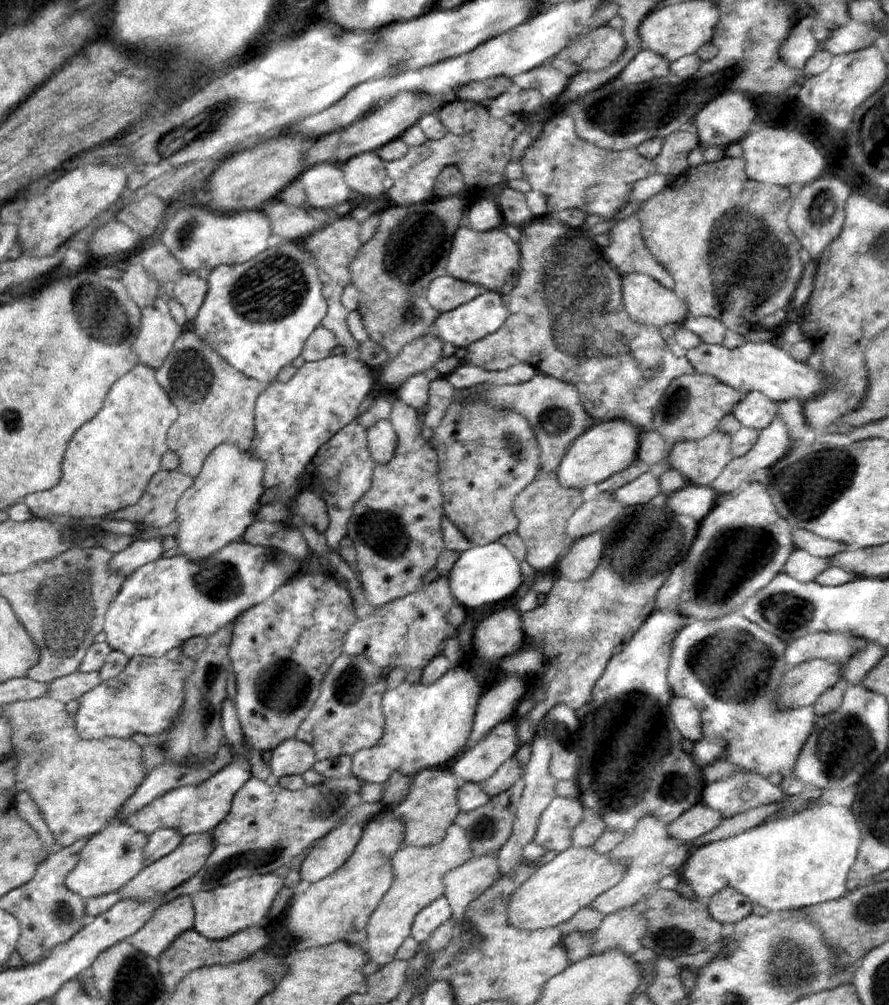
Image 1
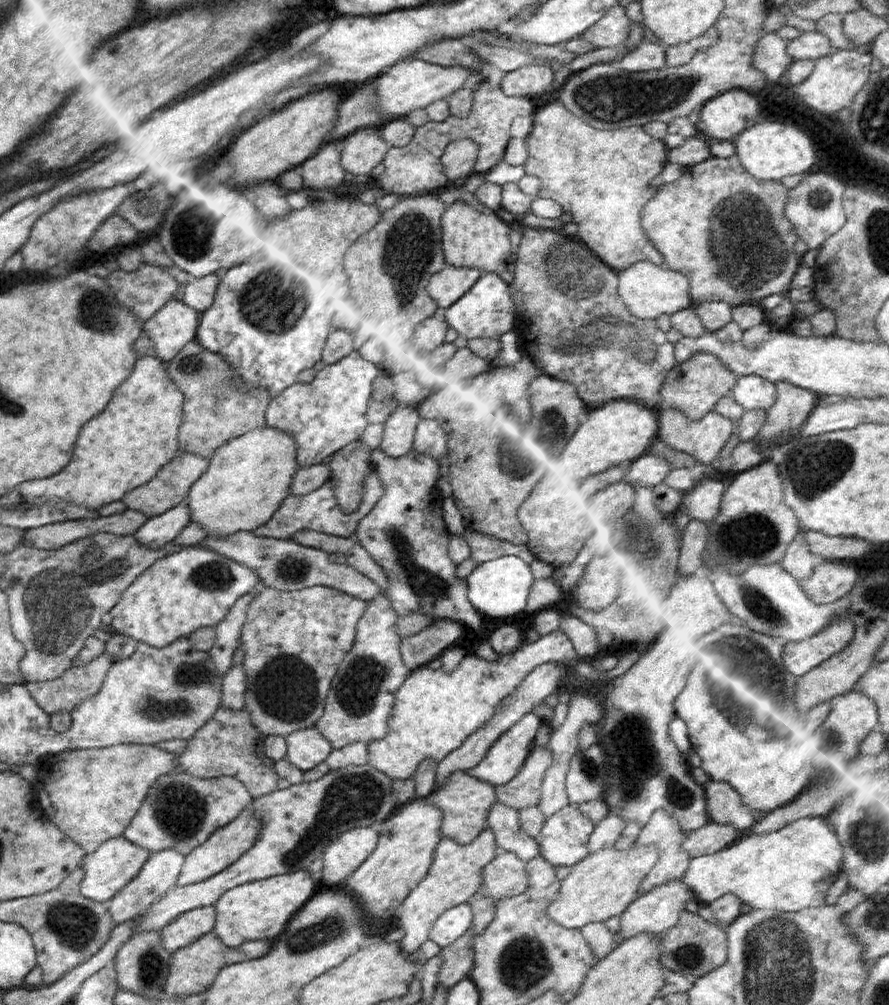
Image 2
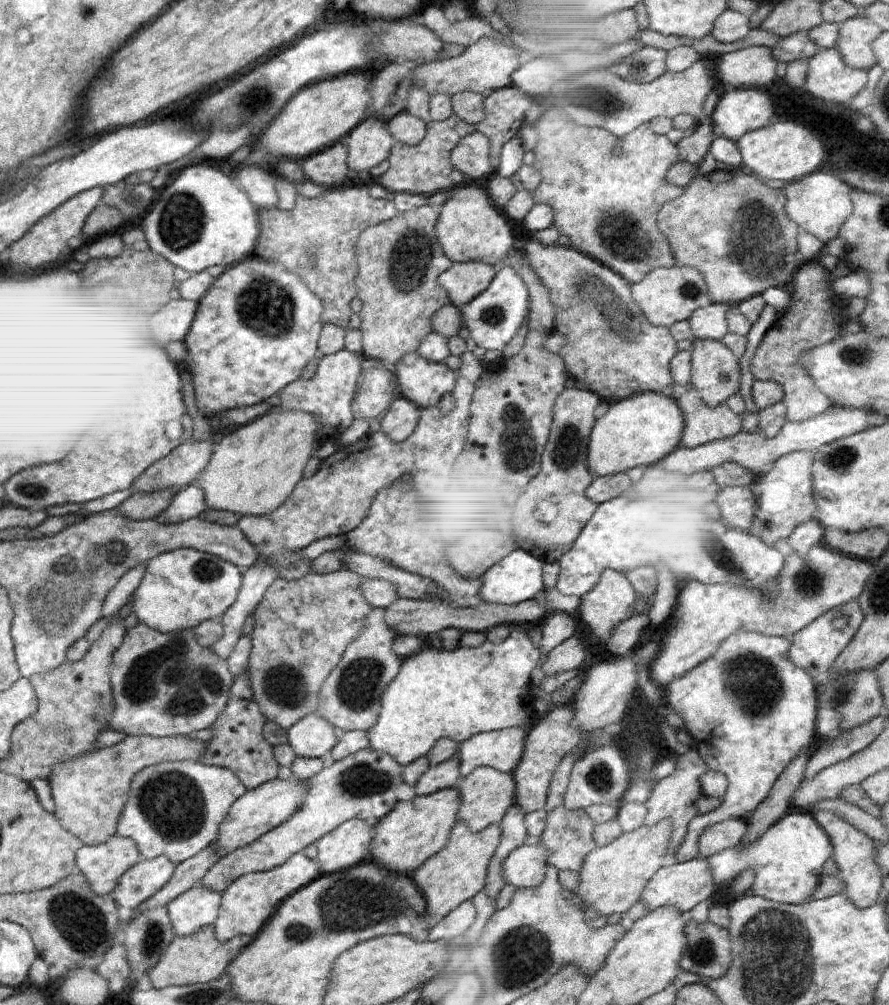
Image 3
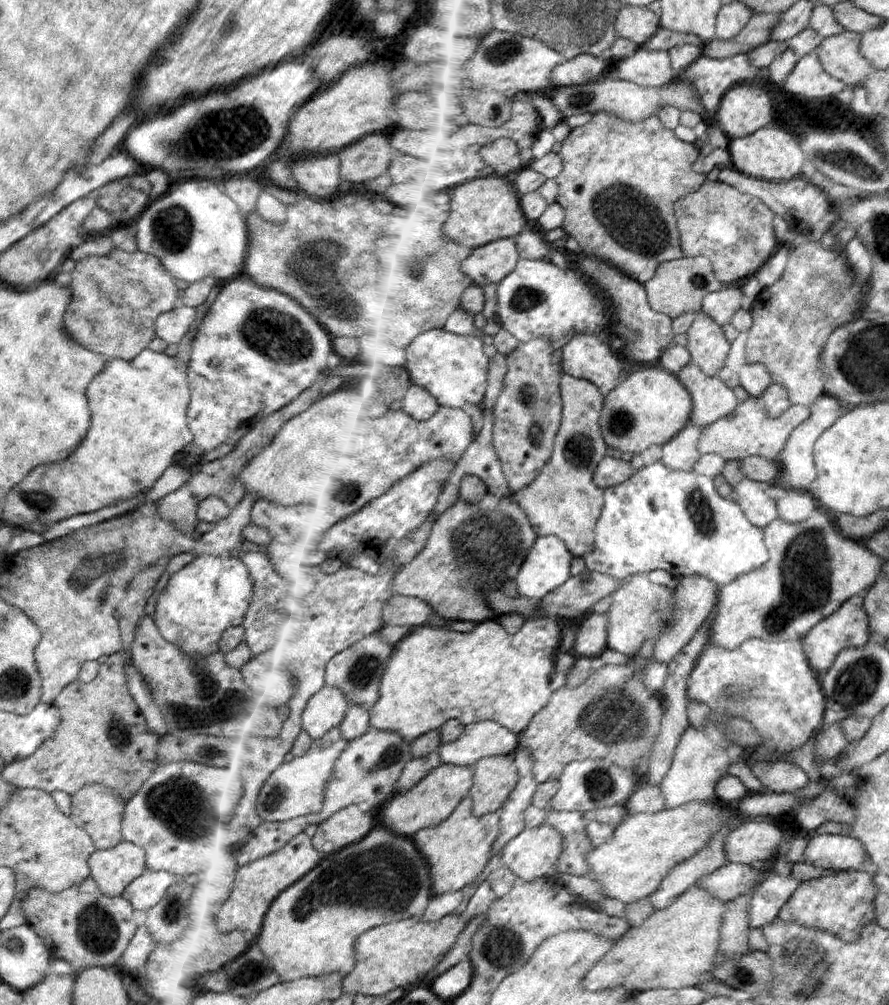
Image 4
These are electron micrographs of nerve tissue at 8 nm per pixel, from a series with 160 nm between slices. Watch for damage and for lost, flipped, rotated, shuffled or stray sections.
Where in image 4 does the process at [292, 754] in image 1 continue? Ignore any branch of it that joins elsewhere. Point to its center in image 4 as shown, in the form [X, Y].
[327, 709]

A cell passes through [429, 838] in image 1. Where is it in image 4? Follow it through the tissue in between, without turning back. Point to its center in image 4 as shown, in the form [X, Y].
[496, 778]

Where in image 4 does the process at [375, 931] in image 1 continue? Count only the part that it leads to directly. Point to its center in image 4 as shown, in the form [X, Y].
[459, 850]

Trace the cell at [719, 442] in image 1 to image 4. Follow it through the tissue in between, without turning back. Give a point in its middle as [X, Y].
[711, 397]

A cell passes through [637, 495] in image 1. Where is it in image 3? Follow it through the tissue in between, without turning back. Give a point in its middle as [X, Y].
[755, 451]

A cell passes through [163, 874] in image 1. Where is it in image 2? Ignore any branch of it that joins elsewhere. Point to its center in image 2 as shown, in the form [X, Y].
[225, 846]

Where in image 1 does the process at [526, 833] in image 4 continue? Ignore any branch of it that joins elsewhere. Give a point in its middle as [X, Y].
[466, 883]

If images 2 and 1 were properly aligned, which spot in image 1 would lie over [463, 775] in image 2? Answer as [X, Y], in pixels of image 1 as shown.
[450, 770]

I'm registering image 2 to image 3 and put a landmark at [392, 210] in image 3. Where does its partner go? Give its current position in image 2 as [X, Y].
[387, 206]

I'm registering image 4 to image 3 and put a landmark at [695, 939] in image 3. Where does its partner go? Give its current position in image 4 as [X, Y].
[701, 944]

